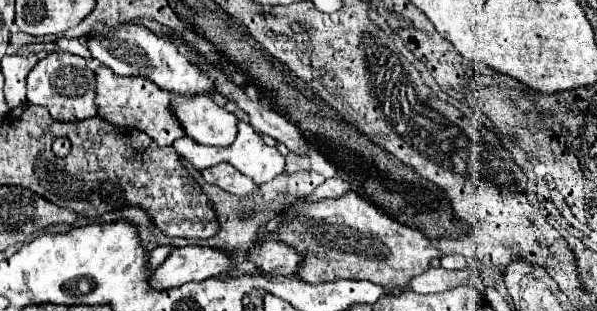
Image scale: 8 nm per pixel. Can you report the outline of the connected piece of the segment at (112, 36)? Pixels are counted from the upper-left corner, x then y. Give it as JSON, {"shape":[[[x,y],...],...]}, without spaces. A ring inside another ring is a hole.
{"shape":[[[96,22],[90,32],[84,36],[86,46],[94,60],[112,68],[118,76],[144,76],[158,84],[162,90],[176,92],[176,94],[210,94],[214,92],[214,84],[210,78],[202,74],[202,70],[188,62],[186,56],[178,54],[178,48],[172,42],[156,36],[152,30],[140,24],[116,24],[110,26],[106,22]]]}

